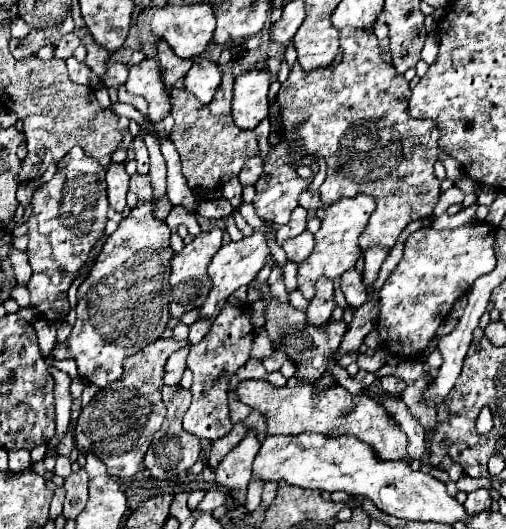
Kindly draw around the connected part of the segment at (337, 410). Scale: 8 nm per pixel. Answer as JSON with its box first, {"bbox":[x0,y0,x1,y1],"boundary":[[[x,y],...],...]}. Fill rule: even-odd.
{"bbox":[236,380,408,460],"boundary":[[[242,380],[236,386],[236,398],[242,404],[248,404],[252,410],[258,410],[260,414],[266,416],[270,434],[292,434],[292,436],[298,436],[302,432],[308,432],[308,434],[310,432],[320,432],[320,434],[332,432],[334,436],[354,434],[358,440],[368,442],[382,460],[406,458],[408,438],[398,428],[394,418],[388,416],[388,412],[372,398],[352,396],[342,386],[330,388],[318,398],[314,398],[310,384],[300,384],[294,388],[288,388],[288,386],[276,388],[266,380]],[[344,410],[350,410],[350,412],[344,414]]]}

